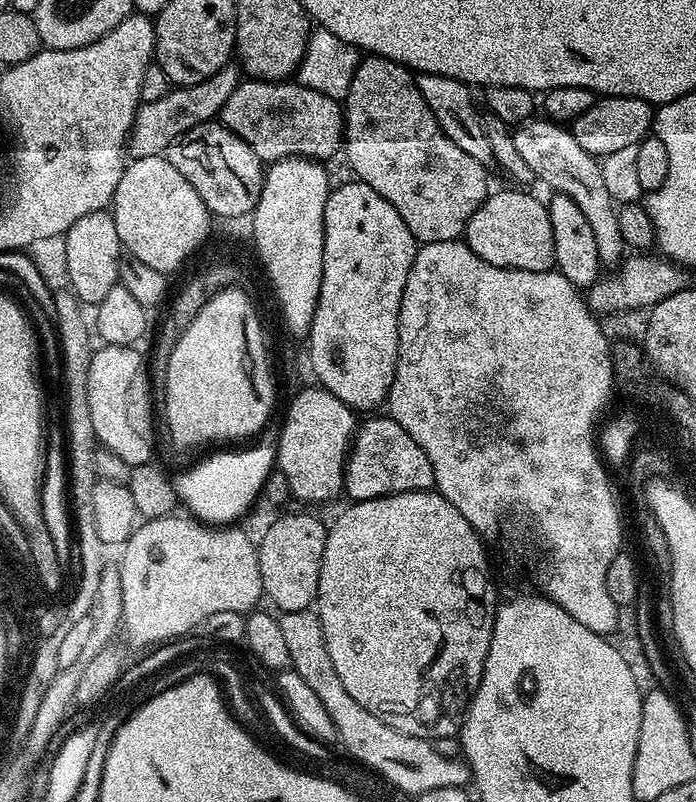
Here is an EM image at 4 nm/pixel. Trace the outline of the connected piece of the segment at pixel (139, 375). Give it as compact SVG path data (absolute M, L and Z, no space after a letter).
M104 344L103 346L97 347L92 354L90 374L88 375L88 405L90 406L90 418L94 422L97 441L99 441L105 449L116 454L122 462L131 466L148 464L152 456L152 392L148 389L148 368L144 365L143 358L140 357L140 350L139 347L129 346L127 344Z

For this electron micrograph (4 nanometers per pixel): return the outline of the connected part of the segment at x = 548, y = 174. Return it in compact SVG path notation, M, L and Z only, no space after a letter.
M533 118L526 121L512 132L512 138L515 149L530 166L539 183L553 188L551 190L553 193L574 198L578 210L582 210L586 222L590 222L590 230L594 230L594 242L601 265L605 269L612 270L623 264L626 259L626 245L622 238L622 230L618 230L616 217L618 204L606 190L601 161L586 150L582 150L582 146L578 146L578 142L567 127L547 118Z

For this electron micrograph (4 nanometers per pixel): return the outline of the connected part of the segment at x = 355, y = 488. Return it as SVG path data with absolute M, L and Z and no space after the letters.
M381 414L357 427L344 466L344 492L349 501L373 500L403 492L426 492L435 486L434 466L430 466L430 458L422 454L422 446L418 446L418 442L414 442L398 422Z

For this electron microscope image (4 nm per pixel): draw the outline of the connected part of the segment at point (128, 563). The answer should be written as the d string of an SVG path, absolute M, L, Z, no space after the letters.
M165 514L159 518L145 519L143 521L144 525L141 523L139 527L133 531L127 543L123 545L122 551L124 551L124 557L118 561L122 586L122 612L121 618L118 621L118 627L120 627L120 632L118 632L120 647L115 648L115 651L109 651L100 655L99 659L96 659L95 664L91 667L82 668L78 678L88 683L88 685L102 686L102 684L116 684L117 681L121 679L121 676L123 676L125 669L128 668L130 661L137 654L143 653L145 650L152 650L156 648L157 645L162 645L167 641L187 637L193 630L199 629L196 627L198 627L203 620L209 619L211 621L216 617L219 611L238 611L241 614L251 613L253 609L259 605L256 603L262 600L264 587L262 586L262 578L260 577L260 553L254 540L251 540L242 529L238 528L240 526L209 526L195 518L189 518L184 514L183 516L180 515L181 514Z

